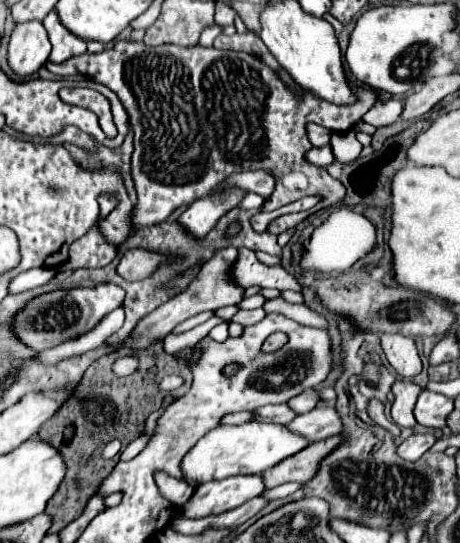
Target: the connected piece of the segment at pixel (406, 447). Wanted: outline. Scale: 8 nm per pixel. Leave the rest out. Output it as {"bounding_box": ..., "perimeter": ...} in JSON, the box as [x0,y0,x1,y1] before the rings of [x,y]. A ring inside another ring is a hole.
{"bounding_box":[397,434,437,460],"perimeter":[[[413,434],[399,444],[397,454],[405,460],[419,460],[435,442],[437,438],[433,434]]]}

